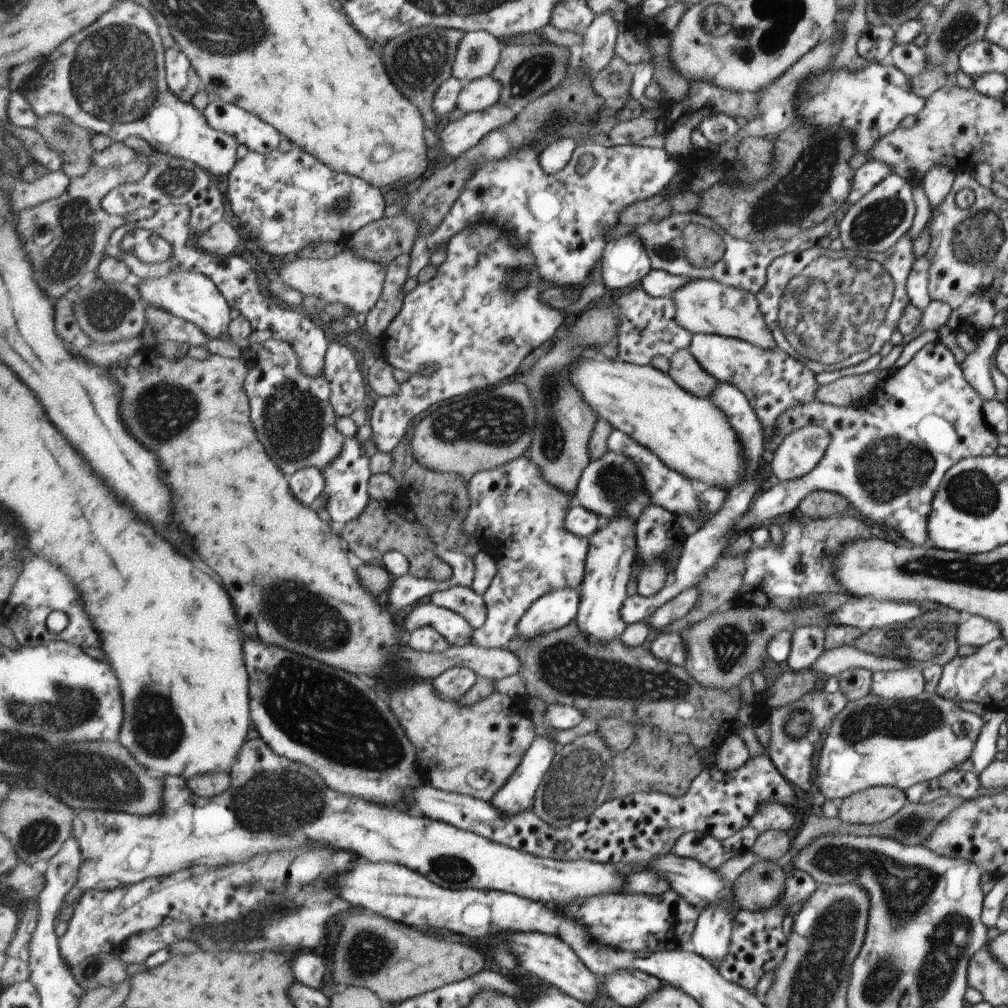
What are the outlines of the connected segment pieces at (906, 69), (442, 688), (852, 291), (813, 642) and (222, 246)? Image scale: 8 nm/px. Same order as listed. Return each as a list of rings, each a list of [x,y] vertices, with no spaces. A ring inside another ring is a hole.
[[[897,43],[890,48],[885,62],[895,65],[909,78],[919,75],[929,64],[927,56],[913,43]]]
[[[465,667],[446,670],[434,681],[436,695],[444,701],[460,701],[478,682],[479,675]]]
[[[908,232],[895,246],[882,253],[875,253],[875,256],[850,253],[832,259],[821,254],[825,252],[815,244],[804,251],[788,252],[776,257],[766,268],[763,286],[754,294],[775,346],[783,349],[814,375],[857,365],[871,355],[885,351],[890,334],[897,328],[904,308],[910,304],[905,283],[914,261],[912,240],[908,237]],[[825,300],[829,300],[827,312],[833,314],[833,318],[829,318],[833,322],[829,322],[827,326],[823,319]]]
[[[807,625],[793,630],[790,653],[783,667],[794,673],[808,672],[824,648],[824,629]]]
[[[219,221],[193,241],[196,242],[200,249],[211,254],[229,256],[233,255],[235,248],[243,242],[240,233],[233,228],[231,222]]]

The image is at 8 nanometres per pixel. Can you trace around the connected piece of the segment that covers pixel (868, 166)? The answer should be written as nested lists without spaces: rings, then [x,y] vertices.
[[[871,158],[865,161],[859,168],[856,168],[852,187],[847,198],[850,206],[856,203],[864,194],[871,191],[873,186],[891,173],[891,166],[883,164],[880,160]]]

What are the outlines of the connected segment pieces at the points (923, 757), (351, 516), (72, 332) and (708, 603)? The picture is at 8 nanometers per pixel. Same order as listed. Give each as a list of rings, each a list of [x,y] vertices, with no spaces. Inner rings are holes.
[[[921,691],[921,694],[917,696],[901,700],[885,700],[869,693],[859,700],[849,701],[847,706],[843,707],[843,710],[838,712],[835,718],[833,718],[831,726],[829,726],[827,734],[825,734],[821,751],[819,752],[814,784],[819,787],[819,792],[821,792],[825,798],[829,798],[829,800],[835,803],[838,803],[846,796],[852,795],[854,792],[864,791],[865,789],[876,786],[895,787],[905,792],[905,790],[915,783],[936,779],[947,771],[951,771],[955,766],[959,766],[964,760],[971,759],[971,754],[973,750],[975,750],[976,740],[979,738],[981,730],[983,730],[983,717],[961,709],[956,701],[937,696],[937,693]]]
[[[347,438],[341,454],[324,470],[326,487],[322,496],[327,498],[327,517],[332,523],[341,528],[347,522],[358,519],[368,507],[369,478],[371,478],[371,459],[365,456],[363,446],[357,442],[357,438]]]
[[[60,298],[56,302],[54,307],[55,330],[57,330],[57,336],[71,343],[81,352],[85,348],[85,344],[91,344],[91,338],[85,336],[85,332],[79,328],[70,304],[71,301],[65,298]]]
[[[727,556],[717,559],[712,569],[709,569],[698,581],[697,588],[700,595],[695,605],[685,616],[666,624],[663,634],[677,634],[690,628],[697,621],[703,620],[717,610],[722,610],[733,601],[740,586],[745,570],[744,556]]]

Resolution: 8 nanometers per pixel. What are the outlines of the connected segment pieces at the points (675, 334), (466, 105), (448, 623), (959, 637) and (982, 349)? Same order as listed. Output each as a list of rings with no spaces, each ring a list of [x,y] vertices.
[[[642,286],[618,293],[617,306],[613,310],[620,316],[618,328],[617,358],[627,363],[649,365],[653,356],[670,356],[687,349],[692,332],[676,321],[676,306],[671,297],[653,298]]]
[[[489,75],[464,85],[458,100],[458,109],[464,114],[479,112],[500,102],[503,85]]]
[[[432,600],[417,605],[404,619],[404,629],[410,636],[421,627],[437,629],[452,645],[472,644],[474,628],[469,621],[451,609],[440,607]]]
[[[965,615],[956,627],[954,639],[957,646],[980,647],[1000,636],[1000,630],[993,621],[977,615]]]
[[[991,328],[977,340],[977,348],[965,356],[959,365],[963,378],[973,390],[980,395],[983,402],[995,398],[996,390],[987,372],[997,347],[1003,338],[997,334],[997,328]]]

